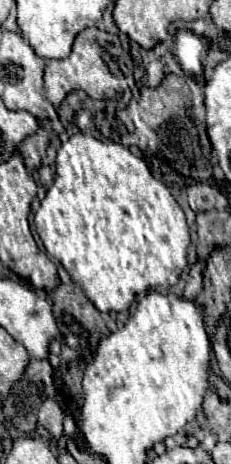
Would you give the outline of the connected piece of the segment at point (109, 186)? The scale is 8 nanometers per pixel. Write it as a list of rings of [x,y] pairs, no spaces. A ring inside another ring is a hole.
[[[74,134],[68,138],[68,142],[64,142],[58,150],[58,158],[56,158],[56,178],[54,178],[54,184],[52,188],[48,190],[46,198],[40,202],[40,208],[36,210],[36,216],[34,216],[34,224],[36,224],[36,232],[46,248],[46,254],[54,260],[58,260],[64,270],[70,274],[72,282],[78,284],[84,294],[92,300],[92,304],[100,310],[100,312],[124,312],[128,310],[128,306],[132,304],[132,300],[142,294],[142,292],[148,292],[150,288],[156,288],[156,286],[162,286],[162,288],[170,288],[178,282],[182,270],[186,268],[188,260],[188,246],[190,246],[190,232],[188,232],[188,226],[186,226],[186,216],[182,212],[182,208],[178,206],[178,202],[174,200],[174,196],[170,194],[168,186],[160,180],[156,180],[146,162],[142,158],[136,158],[126,146],[118,144],[111,140],[101,141],[94,138],[94,136],[88,136],[88,134]]]

